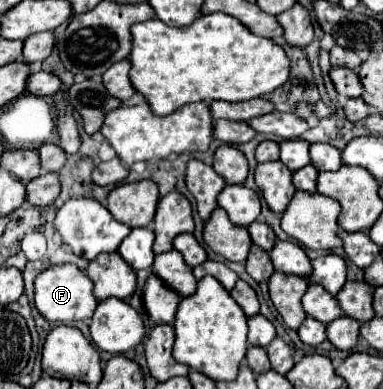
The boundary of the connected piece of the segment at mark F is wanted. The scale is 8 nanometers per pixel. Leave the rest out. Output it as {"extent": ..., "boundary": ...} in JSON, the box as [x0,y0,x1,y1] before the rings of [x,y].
{"extent":[34,265,98,323],"boundary":[[[54,265],[40,273],[34,281],[36,287],[36,309],[42,317],[48,321],[60,321],[70,323],[74,319],[90,319],[98,301],[94,299],[90,279],[84,271],[80,271],[76,265]]]}

